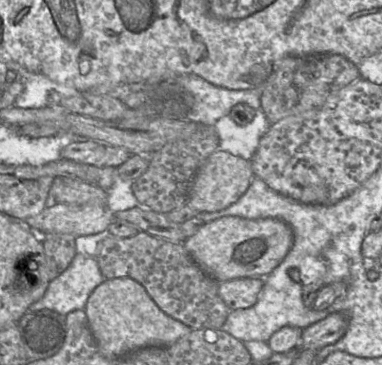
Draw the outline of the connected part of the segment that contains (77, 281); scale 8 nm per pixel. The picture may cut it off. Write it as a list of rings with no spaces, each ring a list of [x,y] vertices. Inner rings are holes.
[[[77,253],[68,268],[50,282],[44,296],[28,311],[51,310],[66,316],[74,310],[82,310],[93,290],[105,280],[96,258]]]

